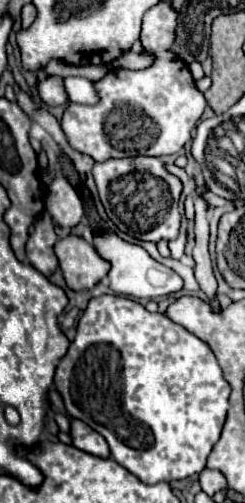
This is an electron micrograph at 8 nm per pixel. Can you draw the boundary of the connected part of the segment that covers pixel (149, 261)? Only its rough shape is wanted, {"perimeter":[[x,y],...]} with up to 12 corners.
{"perimeter":[[115,234],[93,246],[111,264],[109,288],[157,300],[183,288],[181,276]]}

